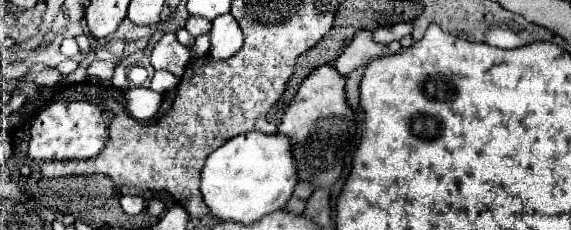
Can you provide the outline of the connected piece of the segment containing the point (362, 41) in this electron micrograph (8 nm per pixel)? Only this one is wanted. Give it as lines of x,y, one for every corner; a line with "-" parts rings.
358,31
352,43
336,59
336,69
342,75
350,75
356,67
366,67
372,59
380,57
386,51
386,45
372,39
372,31

